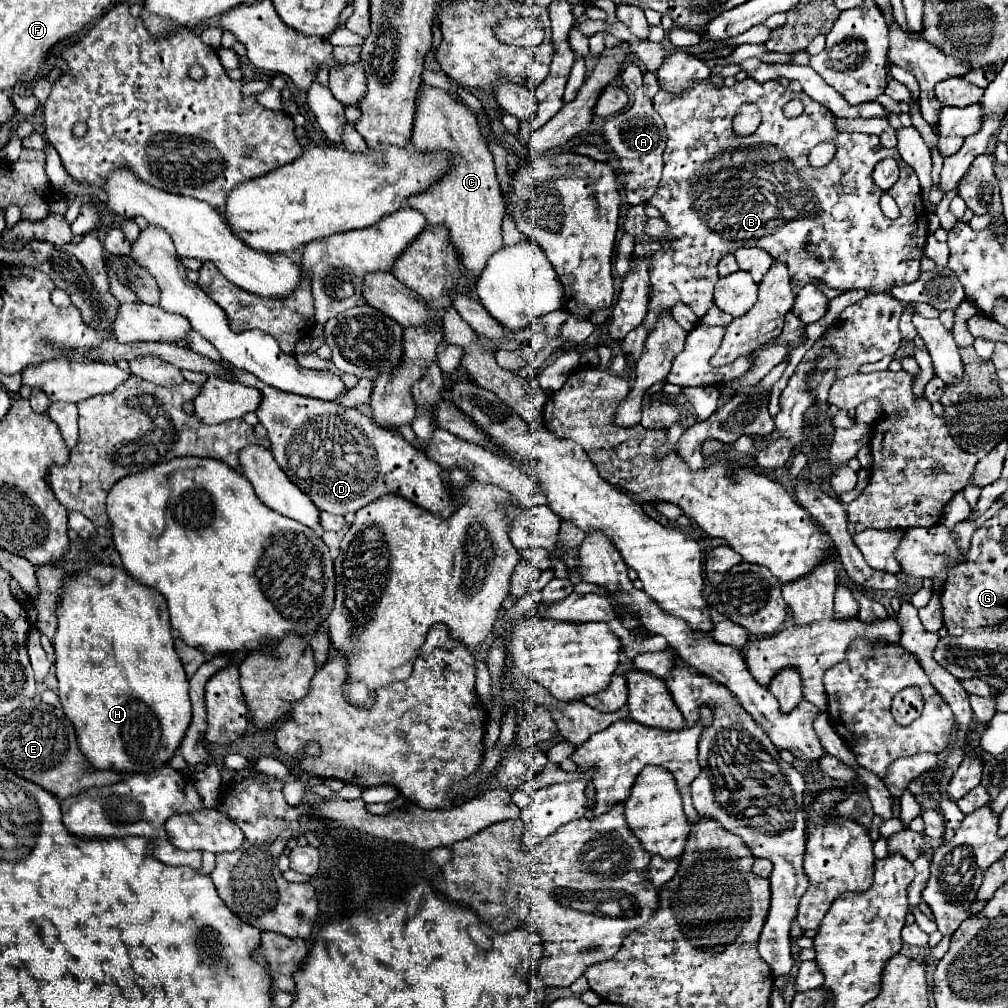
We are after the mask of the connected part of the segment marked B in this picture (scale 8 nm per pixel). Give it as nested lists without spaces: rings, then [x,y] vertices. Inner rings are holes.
[[[745,79],[723,89],[715,89],[709,81],[699,81],[685,87],[681,95],[671,95],[661,87],[653,97],[653,107],[665,121],[667,149],[661,183],[647,203],[663,213],[663,219],[669,223],[669,233],[663,241],[655,241],[649,235],[635,241],[635,253],[647,255],[651,265],[651,301],[643,321],[647,329],[653,329],[659,311],[671,309],[677,301],[687,303],[695,315],[703,317],[709,311],[707,307],[713,307],[711,287],[693,287],[693,279],[717,275],[719,257],[735,253],[739,247],[761,247],[775,259],[787,263],[795,293],[803,285],[815,283],[815,279],[823,279],[833,289],[865,289],[869,293],[889,291],[893,285],[907,285],[919,279],[927,239],[927,211],[923,207],[919,179],[897,149],[879,145],[877,135],[841,133],[835,125],[835,115],[821,115],[817,101],[805,93],[791,93],[791,89],[781,87],[777,81],[757,83]],[[791,99],[801,99],[805,105],[805,111],[795,119],[783,115],[783,105]],[[749,101],[759,107],[761,123],[755,135],[741,137],[733,131],[735,115],[729,115],[727,109],[741,109],[741,105]],[[825,141],[835,143],[835,157],[821,169],[811,167],[807,159],[809,151]],[[885,157],[893,157],[901,169],[899,181],[889,191],[879,189],[871,177],[875,165]],[[785,169],[795,169],[795,181],[785,181]],[[883,193],[889,193],[899,203],[901,215],[897,219],[889,219],[881,213],[879,197]]]

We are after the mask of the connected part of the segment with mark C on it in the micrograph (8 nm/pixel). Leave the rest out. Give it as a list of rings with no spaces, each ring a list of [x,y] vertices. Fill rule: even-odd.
[[[427,85],[421,91],[415,113],[413,145],[415,149],[445,149],[455,155],[449,177],[443,177],[435,189],[411,197],[407,205],[423,213],[427,225],[443,225],[449,231],[451,245],[459,253],[461,267],[465,269],[467,287],[473,291],[477,277],[487,265],[487,259],[503,247],[501,223],[505,217],[505,205],[499,181],[495,177],[493,155],[487,149],[487,141],[481,135],[475,115],[443,89]]]

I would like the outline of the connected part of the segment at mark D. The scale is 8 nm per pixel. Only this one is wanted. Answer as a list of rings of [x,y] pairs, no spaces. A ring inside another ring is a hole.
[[[233,369],[231,379],[263,393],[263,401],[255,413],[269,433],[273,457],[285,475],[307,493],[317,509],[333,515],[355,513],[387,493],[407,497],[441,517],[447,517],[457,507],[457,501],[449,497],[445,487],[443,469],[405,441],[399,431],[373,425],[373,421],[357,409],[279,391],[241,369]]]

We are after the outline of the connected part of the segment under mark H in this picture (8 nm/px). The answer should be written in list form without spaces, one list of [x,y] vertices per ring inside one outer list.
[[[93,563],[65,577],[55,609],[57,633],[53,639],[59,679],[59,701],[73,721],[79,747],[97,769],[147,773],[171,759],[191,721],[189,683],[175,653],[169,609],[163,595],[135,581],[125,569]]]

